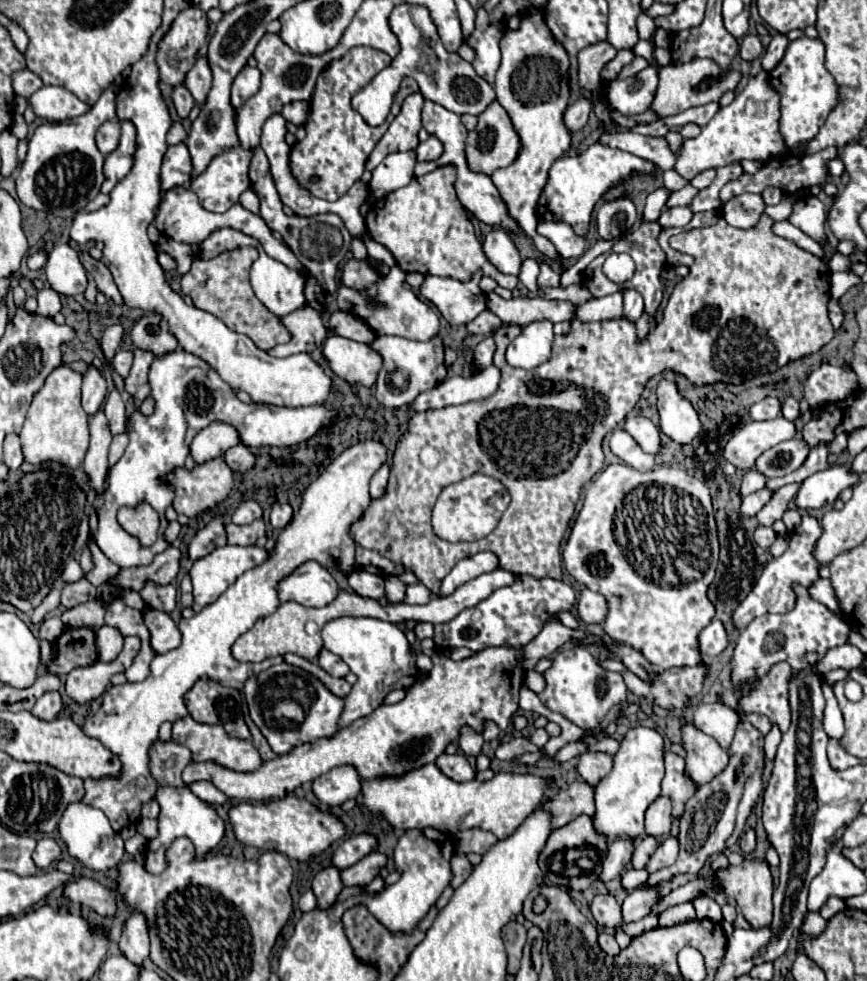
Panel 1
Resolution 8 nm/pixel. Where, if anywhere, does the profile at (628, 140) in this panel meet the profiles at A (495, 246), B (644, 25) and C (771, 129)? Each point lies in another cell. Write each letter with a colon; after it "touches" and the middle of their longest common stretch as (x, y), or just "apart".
A: apart
B: apart
C: touches (674, 160)

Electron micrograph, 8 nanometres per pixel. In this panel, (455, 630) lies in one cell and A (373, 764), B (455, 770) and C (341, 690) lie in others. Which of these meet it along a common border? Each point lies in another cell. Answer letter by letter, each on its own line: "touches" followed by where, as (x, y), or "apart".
A: touches (498, 646)
B: apart
C: apart

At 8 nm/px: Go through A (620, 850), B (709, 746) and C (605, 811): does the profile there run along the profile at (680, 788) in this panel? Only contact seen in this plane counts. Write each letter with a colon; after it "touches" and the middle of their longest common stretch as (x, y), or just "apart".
A: apart
B: touches (686, 774)
C: touches (664, 774)

